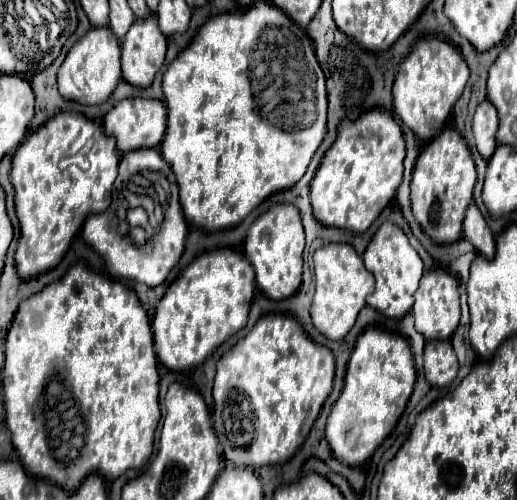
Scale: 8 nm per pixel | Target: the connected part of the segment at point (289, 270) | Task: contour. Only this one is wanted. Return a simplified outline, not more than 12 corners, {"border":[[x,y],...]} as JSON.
{"border":[[279,203],[247,231],[245,257],[265,297],[303,281],[305,233]]}

